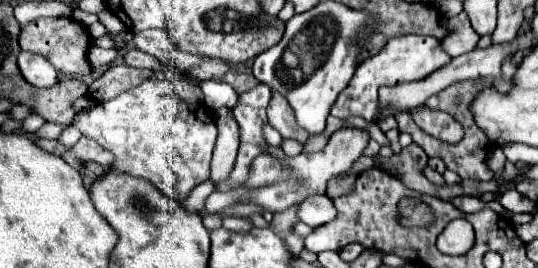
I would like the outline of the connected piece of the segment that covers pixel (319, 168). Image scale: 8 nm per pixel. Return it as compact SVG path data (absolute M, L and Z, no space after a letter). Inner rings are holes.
M346 127L346 129L336 131L328 139L328 143L322 151L300 151L296 157L286 155L280 161L284 161L284 165L288 165L288 169L292 169L292 177L288 177L288 181L278 181L276 185L252 189L252 193L248 193L244 199L240 199L240 203L252 203L252 205L262 207L264 211L278 213L278 211L284 211L288 207L302 203L310 195L324 195L330 177L346 173L352 167L352 163L362 155L364 147L368 145L368 139L370 139L368 131Z

